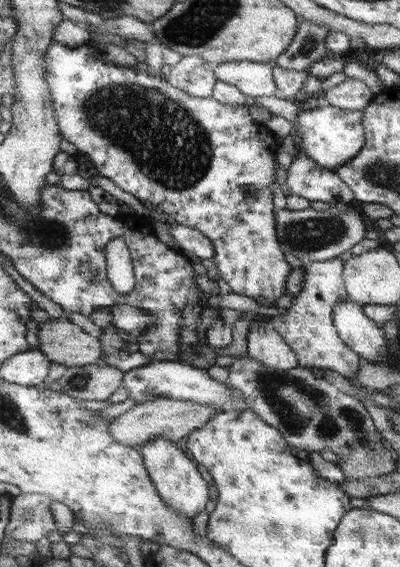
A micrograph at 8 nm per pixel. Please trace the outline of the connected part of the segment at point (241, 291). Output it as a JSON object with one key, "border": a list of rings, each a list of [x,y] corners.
{"border":[[[53,41],[53,46],[47,52],[45,66],[48,69],[47,83],[51,89],[51,100],[54,101],[56,118],[59,122],[63,137],[76,146],[77,156],[83,154],[89,157],[91,164],[99,169],[103,177],[115,183],[119,188],[131,193],[140,201],[149,201],[157,205],[161,212],[167,213],[170,219],[188,225],[189,227],[202,231],[215,246],[214,260],[221,272],[221,277],[228,283],[232,291],[236,294],[247,296],[249,298],[266,298],[268,303],[272,303],[275,298],[285,294],[285,283],[289,273],[293,271],[289,261],[285,259],[285,251],[282,248],[282,242],[278,238],[278,223],[275,214],[275,205],[273,205],[273,185],[277,181],[277,155],[279,139],[273,136],[267,126],[255,122],[251,119],[249,105],[227,105],[215,100],[213,97],[208,99],[199,99],[191,94],[177,89],[166,79],[153,77],[142,73],[136,68],[127,66],[112,65],[97,53],[93,44],[86,44],[81,48],[69,48],[61,43]]]}

